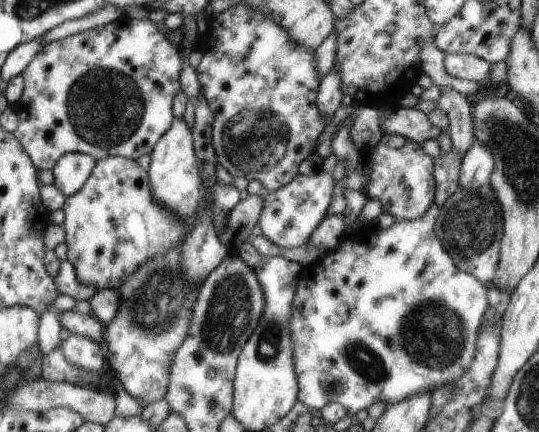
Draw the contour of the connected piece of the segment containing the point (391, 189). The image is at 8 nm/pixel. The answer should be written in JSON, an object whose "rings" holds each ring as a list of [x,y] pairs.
{"rings":[[[382,132],[379,142],[367,150],[364,162],[369,164],[369,173],[359,192],[367,200],[381,202],[381,212],[391,214],[396,220],[415,220],[425,214],[434,200],[435,179],[434,162],[422,151],[420,144],[411,142],[397,134]]]}

